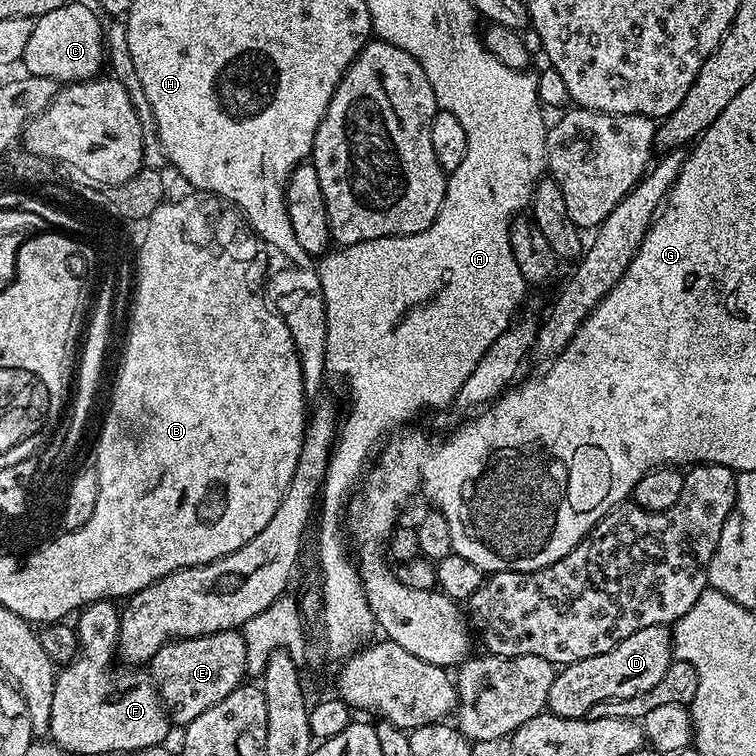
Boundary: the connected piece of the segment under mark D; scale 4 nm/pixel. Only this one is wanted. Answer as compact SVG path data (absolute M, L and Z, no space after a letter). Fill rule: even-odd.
M663 624L646 626L646 630L630 634L630 638L622 638L622 642L606 654L594 654L594 658L563 665L550 686L547 711L553 716L582 720L587 717L590 706L646 694L646 690L658 686L673 659L672 632Z

